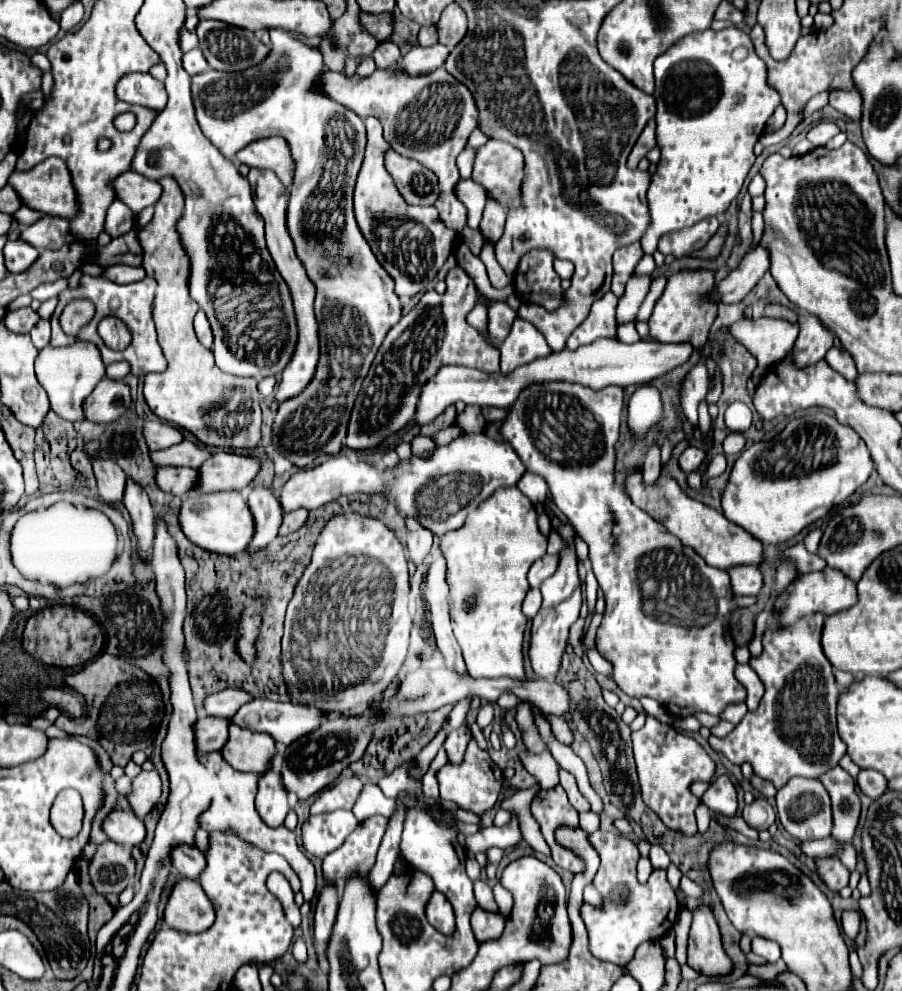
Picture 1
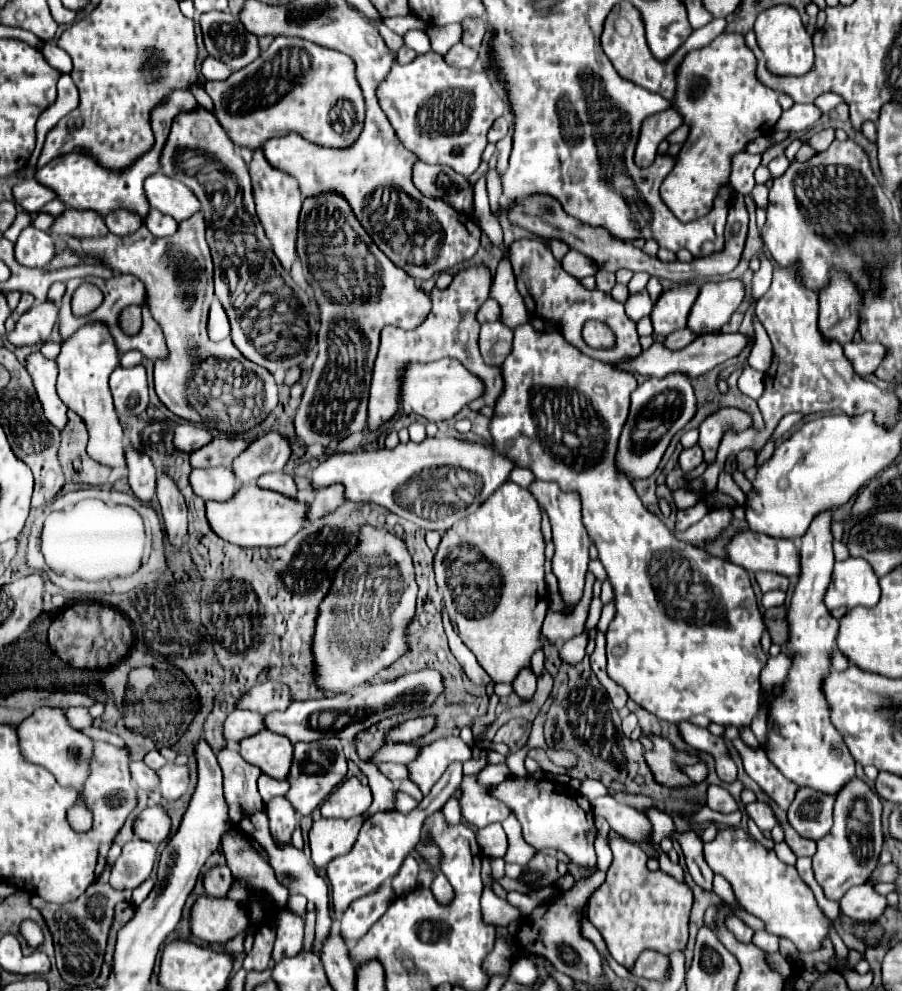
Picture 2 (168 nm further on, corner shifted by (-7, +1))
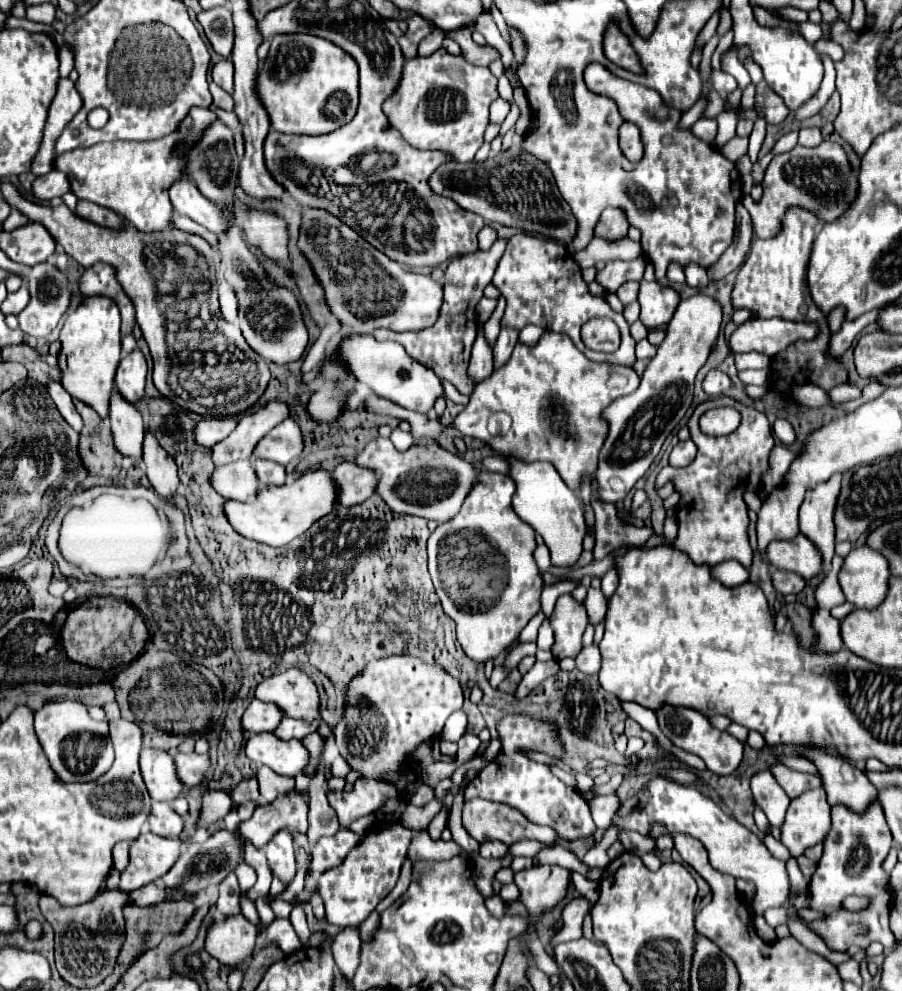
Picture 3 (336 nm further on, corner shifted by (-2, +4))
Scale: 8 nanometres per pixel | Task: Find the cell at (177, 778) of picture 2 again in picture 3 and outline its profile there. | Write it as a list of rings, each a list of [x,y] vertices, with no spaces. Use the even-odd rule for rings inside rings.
[[[176,754],[176,768],[180,774],[180,780],[186,786],[198,786],[204,776],[206,770],[210,766],[210,756],[208,754]]]

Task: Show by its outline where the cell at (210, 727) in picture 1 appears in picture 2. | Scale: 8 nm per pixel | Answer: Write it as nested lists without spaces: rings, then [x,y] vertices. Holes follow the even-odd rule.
[[[231,711],[223,723],[223,737],[227,743],[239,743],[241,739],[263,729],[263,715],[253,711]]]

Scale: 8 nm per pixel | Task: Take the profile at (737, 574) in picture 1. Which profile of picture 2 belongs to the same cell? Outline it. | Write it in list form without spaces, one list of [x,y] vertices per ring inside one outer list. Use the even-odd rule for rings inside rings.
[[[757,573],[755,579],[757,579],[763,593],[773,591],[773,589],[787,591],[787,587],[789,587],[789,579],[785,575],[777,575],[777,573]]]

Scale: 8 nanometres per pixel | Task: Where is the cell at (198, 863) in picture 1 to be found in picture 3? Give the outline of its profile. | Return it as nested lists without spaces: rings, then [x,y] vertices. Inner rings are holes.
[[[230,874],[222,884],[220,884],[220,896],[216,902],[218,918],[228,918],[240,914],[240,888],[236,874]]]

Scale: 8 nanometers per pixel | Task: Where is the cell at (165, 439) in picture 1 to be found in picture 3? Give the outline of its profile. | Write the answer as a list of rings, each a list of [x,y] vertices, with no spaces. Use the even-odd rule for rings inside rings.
[[[208,416],[196,426],[196,442],[202,442],[202,446],[210,448],[224,440],[236,428],[236,424],[238,416]]]

